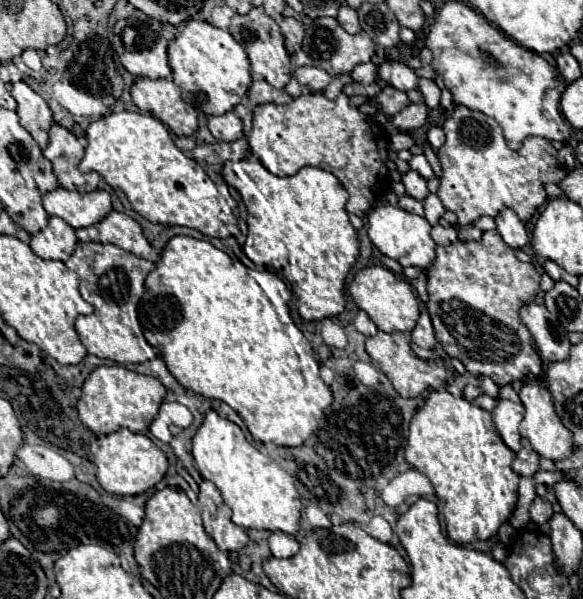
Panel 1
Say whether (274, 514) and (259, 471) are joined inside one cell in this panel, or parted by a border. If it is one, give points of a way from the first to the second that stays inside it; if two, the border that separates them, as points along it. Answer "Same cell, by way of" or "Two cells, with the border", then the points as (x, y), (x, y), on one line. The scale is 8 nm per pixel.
Same cell, by way of (268, 493)

